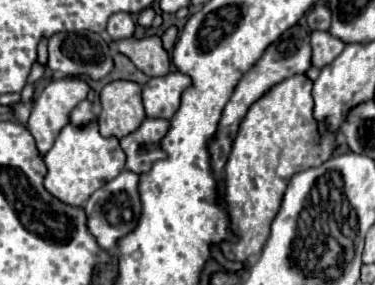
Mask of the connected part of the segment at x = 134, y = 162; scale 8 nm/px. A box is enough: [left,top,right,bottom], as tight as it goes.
[121,118,169,174]

